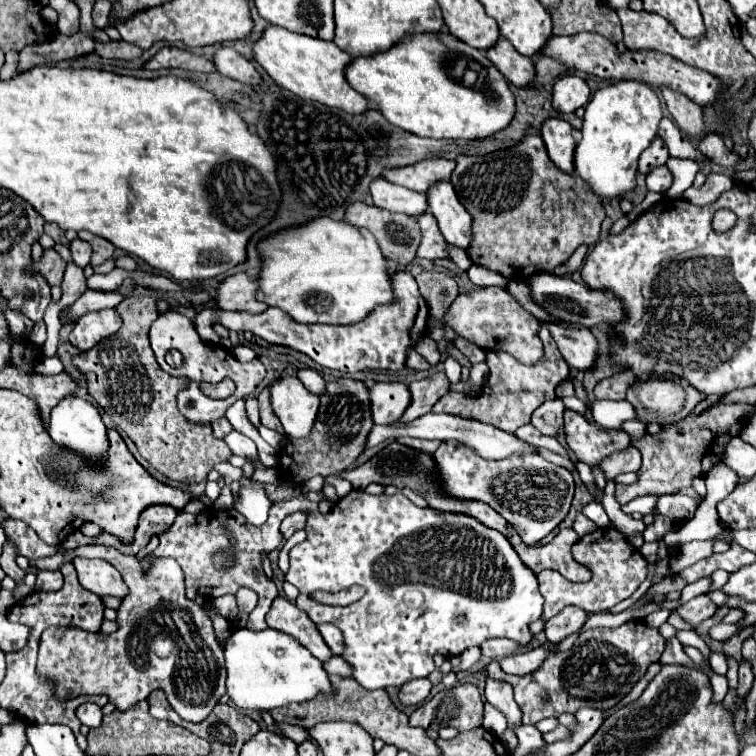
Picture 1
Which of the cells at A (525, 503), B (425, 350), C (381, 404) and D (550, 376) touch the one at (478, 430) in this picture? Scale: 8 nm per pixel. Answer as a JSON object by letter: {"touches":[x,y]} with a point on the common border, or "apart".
{"A":{"touches":[481,455]},"B":"apart","C":{"touches":[385,424]},"D":{"touches":[474,419]}}

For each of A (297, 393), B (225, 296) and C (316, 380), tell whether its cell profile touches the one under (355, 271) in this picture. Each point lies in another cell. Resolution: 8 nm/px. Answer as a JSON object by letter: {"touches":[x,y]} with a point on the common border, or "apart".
{"A":"apart","B":{"touches":[257,297]},"C":"apart"}

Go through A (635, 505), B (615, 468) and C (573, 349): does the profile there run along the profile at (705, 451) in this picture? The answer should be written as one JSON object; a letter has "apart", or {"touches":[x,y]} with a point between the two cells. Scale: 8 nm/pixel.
{"A":{"touches":[640,496]},"B":{"touches":[640,455]},"C":"apart"}

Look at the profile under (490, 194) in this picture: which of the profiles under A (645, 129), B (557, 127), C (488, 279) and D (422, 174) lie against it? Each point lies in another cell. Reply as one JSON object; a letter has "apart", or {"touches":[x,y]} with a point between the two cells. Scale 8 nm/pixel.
{"A":{"touches":[588,186]},"B":{"touches":[550,157]},"C":{"touches":[492,270]},"D":{"touches":[453,171]}}

